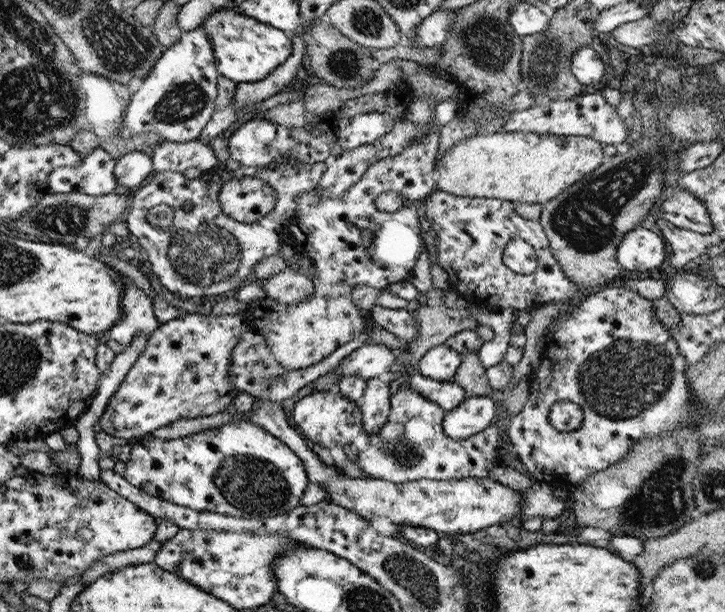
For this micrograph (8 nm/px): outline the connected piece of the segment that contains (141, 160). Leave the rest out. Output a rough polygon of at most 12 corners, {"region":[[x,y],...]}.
{"region":[[134,151],[115,162],[117,186],[133,192],[150,178],[152,157]]}

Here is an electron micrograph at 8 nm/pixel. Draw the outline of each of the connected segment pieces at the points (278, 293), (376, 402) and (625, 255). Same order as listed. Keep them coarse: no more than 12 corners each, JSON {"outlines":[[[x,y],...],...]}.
{"outlines":[[[282,269],[262,280],[266,298],[299,303],[314,292],[310,276]],[[374,377],[360,402],[363,430],[374,434],[391,409],[390,377]],[[638,226],[617,248],[623,274],[655,273],[666,260],[659,234]]]}

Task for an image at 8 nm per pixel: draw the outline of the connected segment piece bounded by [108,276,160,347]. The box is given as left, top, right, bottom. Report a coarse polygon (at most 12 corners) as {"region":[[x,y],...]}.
{"region":[[121,278],[123,315],[108,330],[127,347],[158,330],[151,298]]}

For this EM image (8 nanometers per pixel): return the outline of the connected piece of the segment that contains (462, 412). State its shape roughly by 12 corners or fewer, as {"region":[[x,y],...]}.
{"region":[[470,396],[445,411],[452,440],[488,430],[498,409],[490,396]]}

